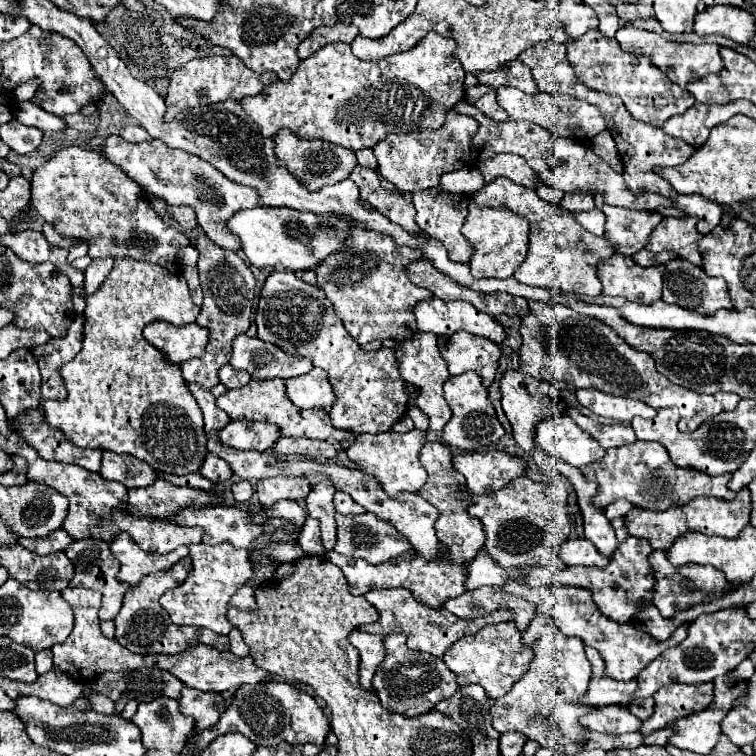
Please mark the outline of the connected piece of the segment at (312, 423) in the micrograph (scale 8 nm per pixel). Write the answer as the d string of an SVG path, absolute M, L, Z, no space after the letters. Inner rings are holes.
M271 378L271 380L251 380L247 386L229 390L223 396L217 398L217 406L229 414L229 418L247 418L247 420L263 420L279 426L281 436L301 436L301 438L327 438L331 442L345 442L353 434L347 430L333 428L327 412L323 408L309 408L301 410L285 394L285 384L281 378Z

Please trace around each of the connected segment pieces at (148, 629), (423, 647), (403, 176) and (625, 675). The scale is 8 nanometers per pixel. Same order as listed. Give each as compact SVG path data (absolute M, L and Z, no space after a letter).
M183 558L179 560L175 566L171 566L169 570L163 572L155 572L151 576L143 578L143 584L133 586L127 590L125 598L123 598L123 608L121 612L115 616L115 640L125 646L127 650L135 652L135 654L177 654L183 652L185 648L189 648L191 644L207 644L211 648L217 650L229 650L227 644L227 636L215 634L207 628L195 628L195 626L175 626L171 624L171 618L167 616L167 612L163 612L159 598L163 596L163 592L177 588L179 584L183 584L183 580L189 576L191 572L191 560Z
M373 588L365 594L365 598L369 600L369 604L373 604L381 618L377 622L379 628L369 628L369 626L359 626L359 632L371 632L371 634L381 634L381 636L389 636L389 634L407 634L407 644L411 650L419 650L419 652L427 652L431 656L443 658L443 654L453 646L453 642L457 642L461 636L465 634L475 634L477 630L481 630L487 624L497 624L497 622L509 622L515 618L515 612L501 608L495 610L487 616L475 618L475 620L461 620L455 614L447 612L445 608L431 608L423 602L419 602L409 590L405 588Z
M457 110L447 112L447 122L439 130L421 130L409 134L389 134L377 142L373 154L379 162L379 174L393 182L401 192L417 192L435 188L439 176L445 172L463 170L471 164L471 140L479 130L479 122L473 116Z
M513 580L511 584L503 586L503 590L533 602L537 606L537 612L543 612L543 614L551 616L555 620L555 624L561 628L563 634L577 636L585 644L593 646L601 654L601 658L605 662L605 674L615 678L615 680L631 680L631 678L635 678L639 672L643 672L647 668L647 664L651 664L667 648L673 648L673 646L681 644L687 638L687 630L689 630L689 624L681 624L671 634L669 640L659 642L653 636L649 636L647 632L635 628L633 624L619 624L615 620L605 618L595 608L595 602L591 600L591 594L587 590L583 590L583 588L573 588L573 586L563 586L563 584L561 586L553 584L553 586L545 586L545 588L527 588L521 580Z

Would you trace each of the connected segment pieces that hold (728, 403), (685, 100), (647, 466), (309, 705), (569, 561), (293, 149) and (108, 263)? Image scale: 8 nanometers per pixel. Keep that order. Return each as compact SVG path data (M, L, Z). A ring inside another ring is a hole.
M717 392L715 396L719 396L717 400L723 404L723 410L735 410L737 402L741 400L735 392Z
M597 28L587 30L577 40L569 40L567 58L575 68L575 74L581 84L597 92L621 96L631 116L651 126L661 126L667 118L675 114L683 114L687 108L695 104L695 98L691 98L687 90L679 88L677 84L671 84L671 80L663 76L663 72L655 68L649 60L643 60L643 56L623 52L615 38L603 36Z
M637 440L633 444L625 444L623 448L609 448L601 460L581 466L579 470L587 482L597 484L599 490L593 496L591 504L599 510L603 510L619 498L627 498L635 506L663 510L669 504L687 504L687 500L695 496L715 496L723 500L731 500L735 496L735 492L727 486L731 474L713 478L695 468L681 468L671 462L667 450L659 442Z
M269 680L263 684L255 684L255 686L251 686L251 684L239 686L235 690L233 704L225 708L219 722L213 728L209 728L205 734L201 732L199 736L195 736L193 744L187 746L185 754L189 754L191 748L197 752L207 748L207 744L211 740L215 740L217 736L221 736L225 732L241 732L257 746L277 746L279 742L323 744L327 738L327 732L329 732L329 720L323 714L323 708L317 706L313 696L299 692L289 682Z
M585 538L563 542L559 554L567 566L599 566L599 568L605 568L609 564L609 560L605 556L601 556L597 552L597 548L593 548L593 544Z
M279 130L275 134L273 142L275 142L275 154L279 156L279 162L287 164L287 168L291 168L291 172L295 172L295 176L299 180L303 180L303 184L307 184L311 190L321 188L325 184L335 184L335 182L345 180L353 172L353 168L357 166L357 158L351 150L331 144L331 142L301 140L287 130Z
M95 258L91 262L91 266L85 270L85 294L95 292L103 284L103 280L113 268L113 262L113 258Z

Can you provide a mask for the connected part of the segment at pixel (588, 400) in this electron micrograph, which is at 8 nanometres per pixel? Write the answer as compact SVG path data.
M581 388L577 390L577 400L579 404L587 406L593 414L611 418L615 422L629 422L633 416L643 416L643 418L653 418L655 410L641 400L631 400L623 396L613 396L599 392L595 388Z

